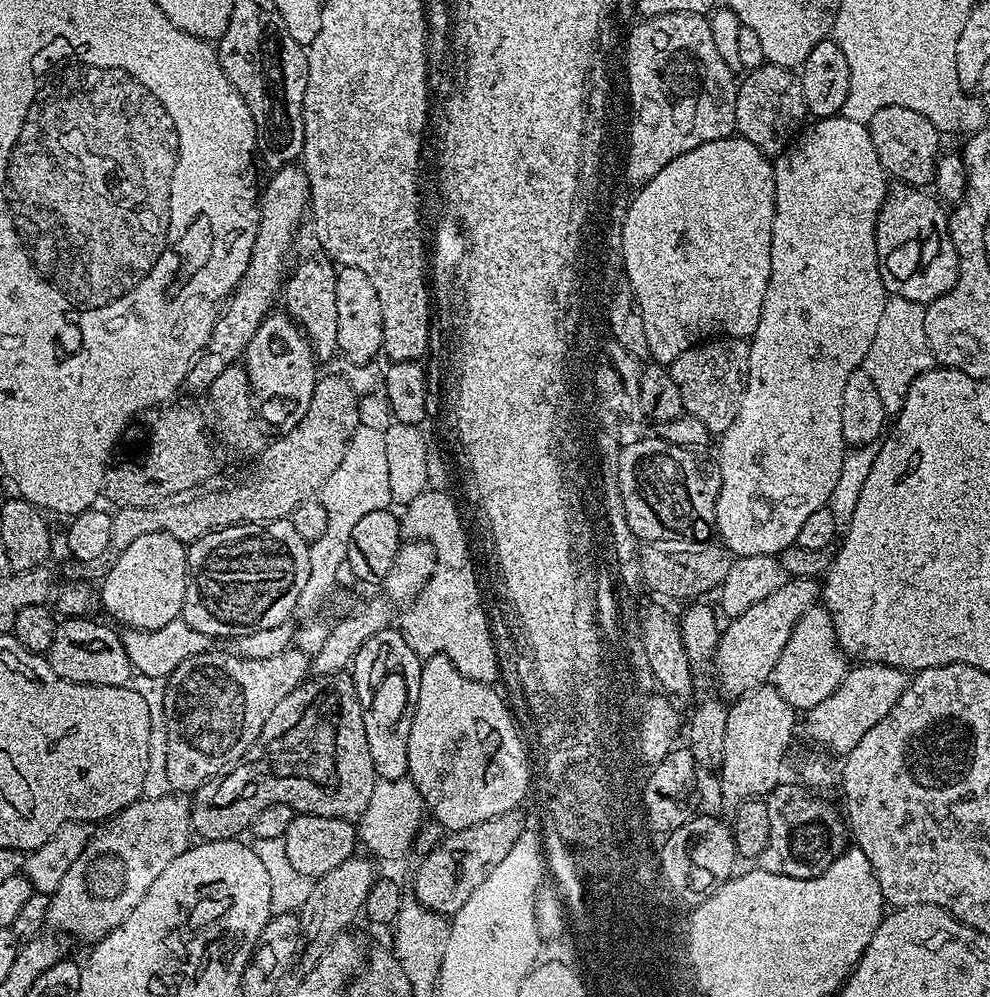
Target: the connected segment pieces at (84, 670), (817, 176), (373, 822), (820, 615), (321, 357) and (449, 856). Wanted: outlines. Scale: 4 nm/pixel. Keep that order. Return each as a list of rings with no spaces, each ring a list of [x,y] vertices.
[[[64,618],[57,623],[56,633],[46,653],[48,664],[62,678],[75,684],[127,685],[133,679],[134,669],[121,633],[116,633],[111,623],[99,624],[88,619],[92,618]]]
[[[842,114],[817,119],[812,132],[808,132],[800,141],[789,143],[784,151],[774,160],[776,173],[776,213],[772,223],[772,269],[770,282],[766,290],[766,298],[762,302],[762,314],[756,327],[756,333],[750,337],[750,358],[748,359],[748,384],[744,395],[740,397],[740,409],[734,422],[719,437],[720,460],[720,493],[716,503],[715,531],[725,548],[733,557],[770,556],[781,549],[795,545],[798,530],[802,530],[802,522],[814,514],[814,510],[825,507],[831,498],[831,491],[838,481],[839,471],[846,464],[844,450],[846,443],[842,434],[842,394],[852,371],[859,369],[864,363],[870,346],[874,342],[874,334],[878,330],[878,318],[882,318],[886,289],[880,280],[880,263],[876,261],[876,216],[880,213],[882,188],[880,192],[880,176],[882,169],[876,159],[874,142],[868,133],[867,124],[858,124]]]
[[[379,779],[374,788],[373,797],[370,798],[370,806],[361,816],[358,822],[358,836],[361,843],[364,843],[378,856],[384,860],[396,860],[404,857],[410,850],[414,838],[419,835],[424,822],[423,816],[426,816],[426,807],[424,799],[411,779],[403,780],[381,780]]]
[[[813,606],[798,618],[786,646],[776,663],[774,687],[786,698],[786,702],[797,710],[807,710],[825,704],[838,690],[846,673],[846,657],[840,650],[836,628],[827,608]]]
[[[319,255],[306,259],[297,268],[295,265],[282,289],[282,300],[285,300],[288,306],[287,313],[304,329],[305,336],[312,343],[312,351],[315,352],[317,361],[324,362],[332,355],[337,355],[338,352],[337,276],[339,271],[337,265],[329,257]]]
[[[520,808],[512,809],[466,829],[451,831],[429,849],[414,880],[413,895],[419,904],[439,915],[455,915],[526,831],[528,824],[523,812]]]

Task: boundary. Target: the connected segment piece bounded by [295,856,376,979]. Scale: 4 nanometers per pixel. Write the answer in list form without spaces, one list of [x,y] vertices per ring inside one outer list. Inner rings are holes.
[[[353,856],[330,870],[329,874],[319,876],[312,885],[308,900],[299,911],[302,940],[305,940],[300,962],[296,966],[297,979],[312,972],[315,965],[339,934],[347,931],[348,927],[363,909],[369,890],[376,879],[373,864],[359,856]]]

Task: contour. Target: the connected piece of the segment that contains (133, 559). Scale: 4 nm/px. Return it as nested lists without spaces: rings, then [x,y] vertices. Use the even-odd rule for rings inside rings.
[[[169,532],[145,534],[127,546],[108,572],[104,585],[98,588],[98,600],[113,616],[113,621],[121,620],[124,626],[141,630],[151,630],[166,626],[181,615],[184,608],[184,595],[190,588],[186,544],[172,537]]]

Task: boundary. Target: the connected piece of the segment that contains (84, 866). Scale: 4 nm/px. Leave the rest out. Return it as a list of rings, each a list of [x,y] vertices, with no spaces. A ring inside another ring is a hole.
[[[167,795],[160,796],[157,800],[135,800],[107,825],[109,828],[105,830],[104,836],[96,834],[91,837],[70,870],[66,871],[56,892],[50,896],[47,923],[51,927],[53,924],[57,933],[77,936],[78,939],[89,942],[108,936],[122,922],[126,922],[132,908],[138,906],[146,890],[154,886],[158,874],[162,874],[162,870],[166,870],[166,866],[170,866],[170,862],[174,862],[174,858],[178,858],[193,843],[194,829],[189,805],[183,804],[179,795]]]

